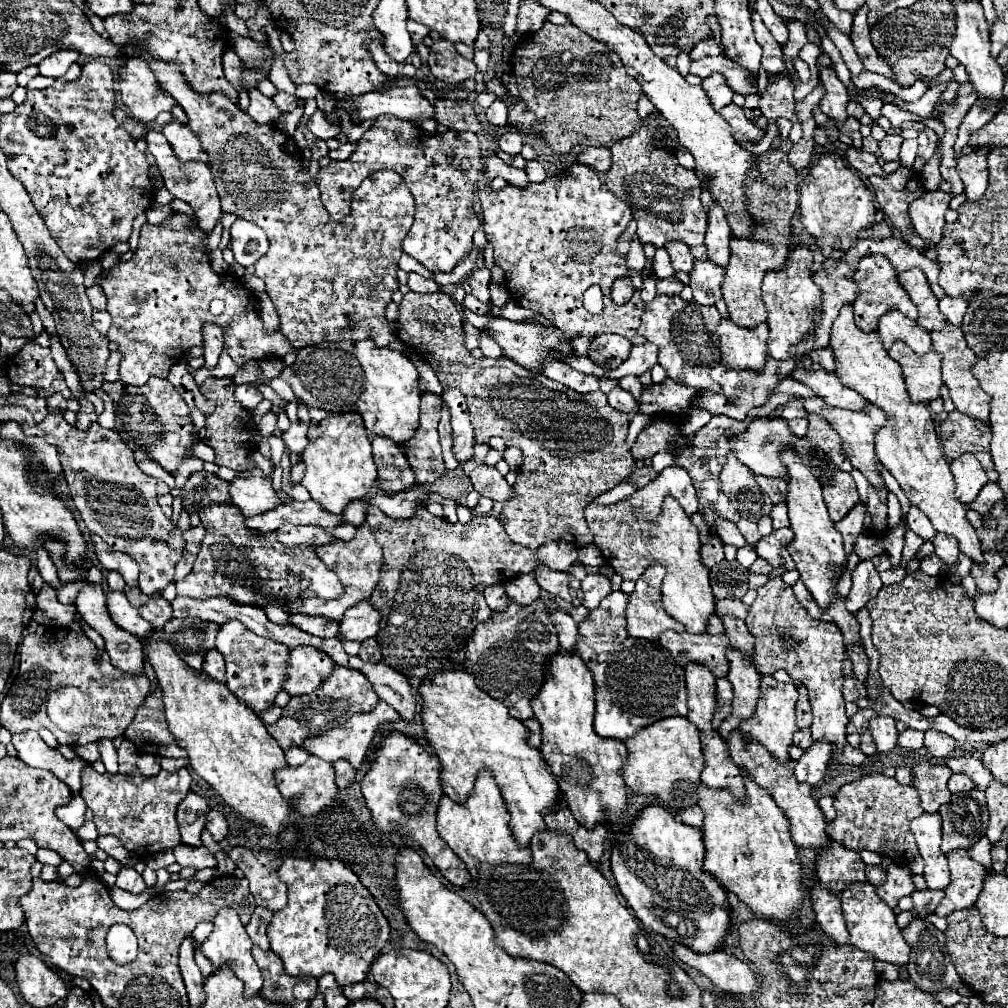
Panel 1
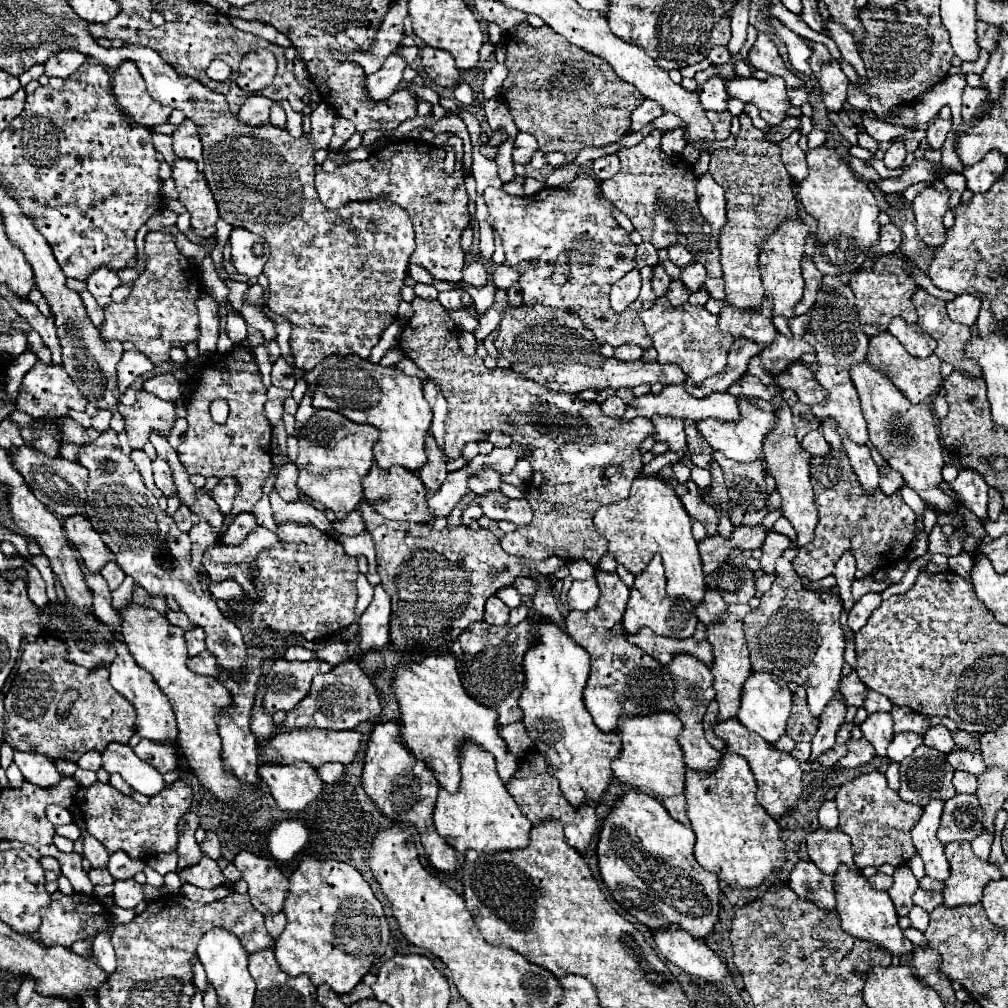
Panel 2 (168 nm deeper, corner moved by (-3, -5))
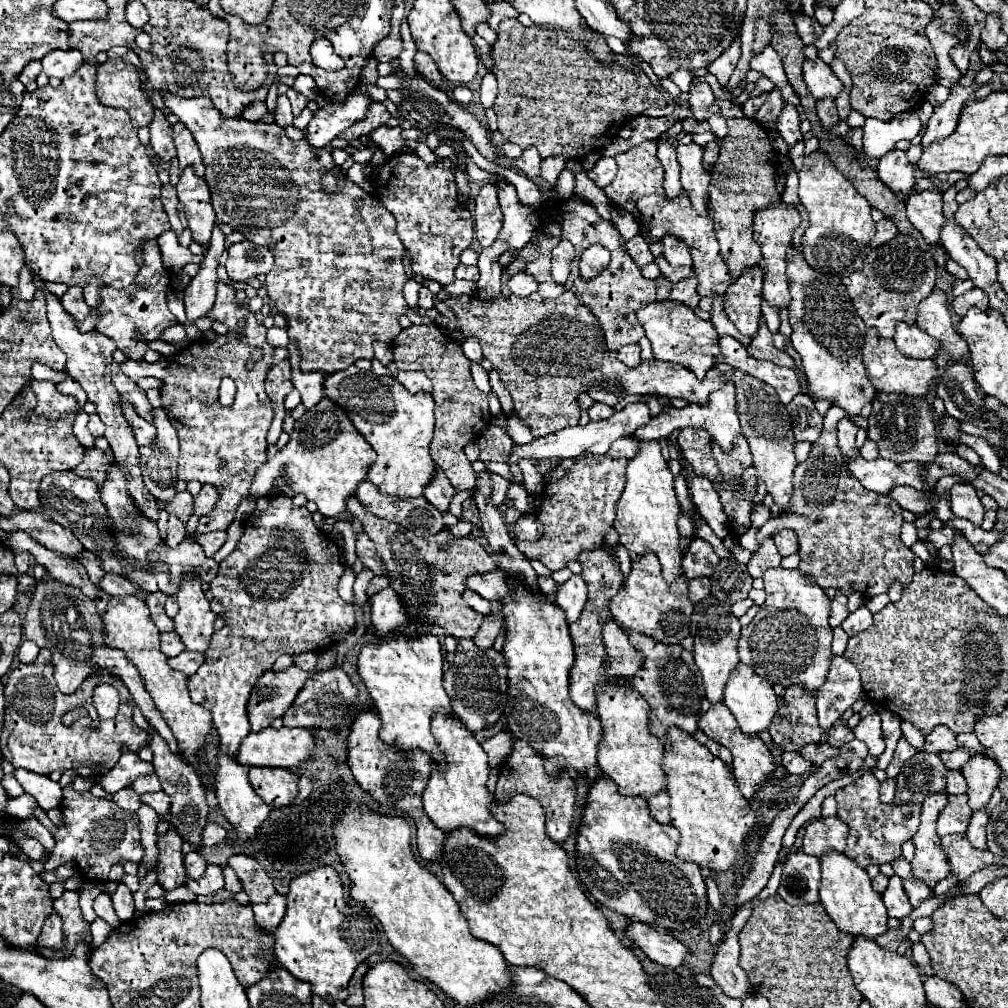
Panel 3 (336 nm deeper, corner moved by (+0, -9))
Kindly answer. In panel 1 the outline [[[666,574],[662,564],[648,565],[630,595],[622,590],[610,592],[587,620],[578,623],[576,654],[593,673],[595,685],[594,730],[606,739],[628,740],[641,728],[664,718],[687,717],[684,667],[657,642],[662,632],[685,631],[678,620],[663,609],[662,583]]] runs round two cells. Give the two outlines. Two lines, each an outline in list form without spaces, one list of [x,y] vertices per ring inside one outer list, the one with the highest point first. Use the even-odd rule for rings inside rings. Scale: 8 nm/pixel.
[[[662,564],[648,565],[636,581],[626,606],[626,629],[634,639],[656,642],[662,632],[685,631],[678,620],[663,609],[662,583],[666,574]]]
[[[622,590],[610,592],[594,610],[589,610],[587,620],[578,623],[576,654],[585,661],[593,673],[595,685],[594,730],[606,739],[628,740],[641,728],[664,718],[687,717],[687,692],[684,667],[677,664],[672,654],[659,643],[644,639],[634,639],[626,629],[626,606],[629,595]]]

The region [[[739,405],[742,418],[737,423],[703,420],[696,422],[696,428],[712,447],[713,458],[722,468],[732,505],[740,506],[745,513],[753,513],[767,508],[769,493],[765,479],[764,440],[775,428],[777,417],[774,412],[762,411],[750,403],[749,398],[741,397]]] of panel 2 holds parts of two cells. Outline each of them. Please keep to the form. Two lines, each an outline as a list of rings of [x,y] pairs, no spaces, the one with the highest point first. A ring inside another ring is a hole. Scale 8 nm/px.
[[[749,398],[739,399],[742,418],[737,423],[723,423],[716,420],[703,420],[696,422],[698,433],[708,441],[713,451],[720,451],[725,457],[740,462],[740,464],[752,464],[761,462],[765,465],[764,440],[772,432],[776,425],[774,412],[762,411],[758,406],[749,402]]]
[[[720,451],[712,452],[713,458],[722,468],[732,505],[740,506],[745,513],[753,513],[767,508],[766,465],[761,462],[740,464]]]

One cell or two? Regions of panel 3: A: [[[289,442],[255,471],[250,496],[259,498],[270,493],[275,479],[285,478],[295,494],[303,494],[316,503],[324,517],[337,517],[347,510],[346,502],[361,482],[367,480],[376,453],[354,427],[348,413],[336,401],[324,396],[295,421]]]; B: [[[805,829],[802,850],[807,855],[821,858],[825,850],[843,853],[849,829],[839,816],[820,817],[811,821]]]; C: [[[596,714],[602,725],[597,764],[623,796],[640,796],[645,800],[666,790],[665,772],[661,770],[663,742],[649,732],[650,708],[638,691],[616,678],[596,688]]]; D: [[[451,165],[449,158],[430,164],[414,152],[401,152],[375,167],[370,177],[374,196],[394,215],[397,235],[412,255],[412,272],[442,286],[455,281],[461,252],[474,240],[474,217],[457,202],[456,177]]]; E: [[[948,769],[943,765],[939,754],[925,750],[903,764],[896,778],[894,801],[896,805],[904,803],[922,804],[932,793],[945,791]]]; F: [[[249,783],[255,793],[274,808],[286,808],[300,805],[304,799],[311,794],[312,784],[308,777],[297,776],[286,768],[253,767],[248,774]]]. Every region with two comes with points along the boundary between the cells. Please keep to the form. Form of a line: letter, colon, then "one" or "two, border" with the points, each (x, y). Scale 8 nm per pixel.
A: one
B: one
C: one
D: one
E: one
F: two, border (299, 776), (297, 795), (289, 803), (290, 805)

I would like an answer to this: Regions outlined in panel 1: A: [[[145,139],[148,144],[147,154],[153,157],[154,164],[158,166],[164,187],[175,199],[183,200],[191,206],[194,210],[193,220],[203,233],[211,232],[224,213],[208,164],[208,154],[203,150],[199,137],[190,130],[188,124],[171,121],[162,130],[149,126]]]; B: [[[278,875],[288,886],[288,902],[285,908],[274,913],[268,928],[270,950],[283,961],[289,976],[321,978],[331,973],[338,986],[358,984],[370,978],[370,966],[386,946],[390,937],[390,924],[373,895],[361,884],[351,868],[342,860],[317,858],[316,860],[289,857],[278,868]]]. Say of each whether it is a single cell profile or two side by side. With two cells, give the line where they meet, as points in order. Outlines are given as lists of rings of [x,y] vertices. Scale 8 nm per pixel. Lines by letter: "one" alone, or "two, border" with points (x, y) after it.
A: two, border (161, 130), (173, 153), (183, 162), (195, 160), (207, 163)
B: one

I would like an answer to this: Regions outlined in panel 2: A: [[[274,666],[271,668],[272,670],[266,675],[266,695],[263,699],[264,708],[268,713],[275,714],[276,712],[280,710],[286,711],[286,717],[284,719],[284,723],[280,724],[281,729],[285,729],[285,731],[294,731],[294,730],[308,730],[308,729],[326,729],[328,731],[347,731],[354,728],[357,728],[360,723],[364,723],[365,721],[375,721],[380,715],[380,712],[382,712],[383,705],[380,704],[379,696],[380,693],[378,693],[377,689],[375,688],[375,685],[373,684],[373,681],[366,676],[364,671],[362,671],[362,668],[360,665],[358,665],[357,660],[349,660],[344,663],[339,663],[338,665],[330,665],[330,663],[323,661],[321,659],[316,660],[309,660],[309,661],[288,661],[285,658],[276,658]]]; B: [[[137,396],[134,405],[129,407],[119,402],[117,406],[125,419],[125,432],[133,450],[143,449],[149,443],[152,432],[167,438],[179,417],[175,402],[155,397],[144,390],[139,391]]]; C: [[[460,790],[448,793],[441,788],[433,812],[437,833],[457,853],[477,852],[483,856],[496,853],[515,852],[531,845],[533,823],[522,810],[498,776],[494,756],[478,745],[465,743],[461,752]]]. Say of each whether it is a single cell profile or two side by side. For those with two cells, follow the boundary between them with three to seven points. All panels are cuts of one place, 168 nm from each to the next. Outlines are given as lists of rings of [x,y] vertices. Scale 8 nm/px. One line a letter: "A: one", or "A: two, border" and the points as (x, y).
A: two, border (333, 666), (326, 672), (318, 674), (311, 681), (309, 691), (292, 708), (286, 711)
B: one
C: one

